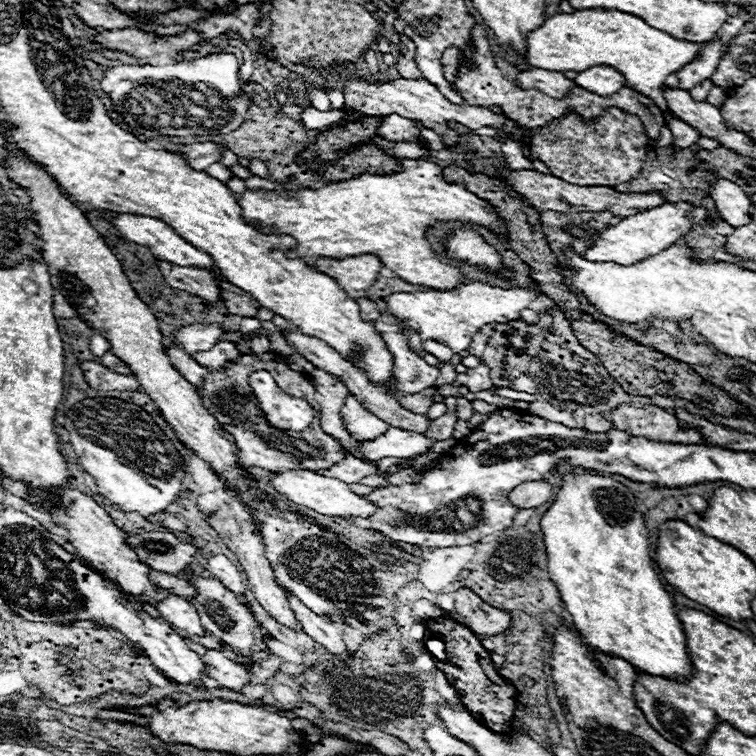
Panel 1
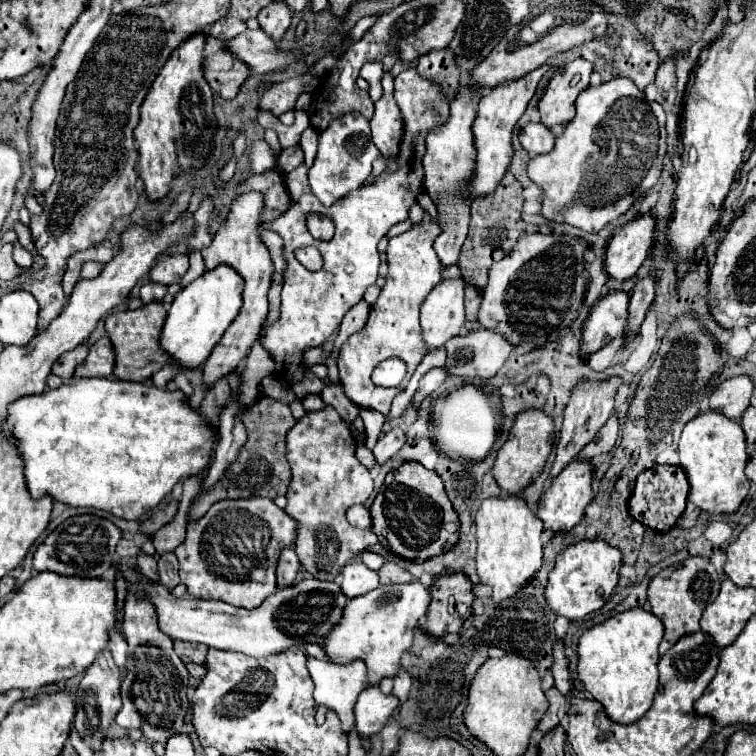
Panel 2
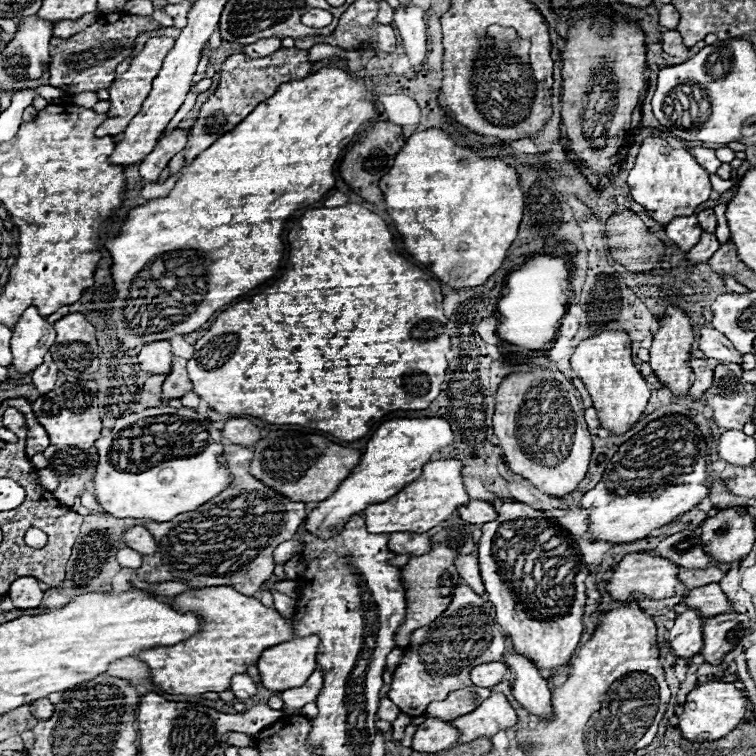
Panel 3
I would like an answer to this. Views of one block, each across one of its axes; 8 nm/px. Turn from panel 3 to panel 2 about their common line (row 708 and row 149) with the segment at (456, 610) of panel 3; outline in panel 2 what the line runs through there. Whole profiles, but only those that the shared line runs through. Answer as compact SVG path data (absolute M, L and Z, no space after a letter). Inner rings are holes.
M414 68L400 72L394 78L394 98L402 110L404 118L404 136L400 142L398 172L386 174L382 172L364 188L350 192L344 200L338 200L330 208L322 206L320 200L312 194L304 194L298 202L294 202L282 216L272 222L262 224L262 228L278 232L284 240L284 288L282 288L282 308L280 318L266 324L260 334L262 346L274 360L274 378L282 384L296 384L304 378L302 354L308 348L320 346L324 340L332 336L332 332L340 326L344 314L362 300L368 286L372 286L378 278L380 254L376 250L378 242L386 236L386 232L408 218L408 208L416 202L420 194L420 186L424 182L424 168L420 164L424 156L424 140L428 130L444 124L448 120L448 104L444 104L444 96L440 96L438 88L432 84L424 84L420 76L416 76ZM310 210L328 214L334 220L336 234L330 242L322 242L310 236L306 230L306 214ZM300 246L314 246L322 254L322 268L318 272L308 272L294 256L294 250Z

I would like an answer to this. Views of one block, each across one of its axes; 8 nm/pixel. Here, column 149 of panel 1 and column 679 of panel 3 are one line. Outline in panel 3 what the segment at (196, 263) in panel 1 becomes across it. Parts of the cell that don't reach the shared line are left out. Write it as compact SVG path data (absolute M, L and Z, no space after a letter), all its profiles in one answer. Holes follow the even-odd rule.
M696 214L692 216L680 216L680 218L674 218L668 226L666 226L666 234L668 238L682 250L682 252L688 252L692 246L698 244L700 240L700 234L702 234L702 228L696 220Z

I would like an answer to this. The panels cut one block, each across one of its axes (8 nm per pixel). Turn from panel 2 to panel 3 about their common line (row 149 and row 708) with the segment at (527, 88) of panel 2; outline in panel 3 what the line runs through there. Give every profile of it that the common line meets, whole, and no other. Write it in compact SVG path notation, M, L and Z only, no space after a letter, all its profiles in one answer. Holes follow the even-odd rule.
M494 692L476 710L452 720L450 724L462 732L458 744L466 744L482 736L492 738L496 732L516 726L516 722L516 712L506 696L502 692Z

